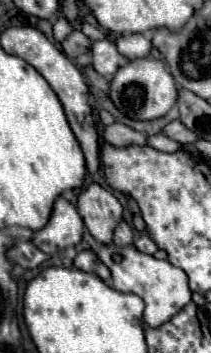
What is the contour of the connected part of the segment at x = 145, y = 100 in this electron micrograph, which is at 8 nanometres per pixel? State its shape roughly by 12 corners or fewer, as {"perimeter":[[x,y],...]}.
{"perimeter":[[135,59],[111,85],[113,105],[135,121],[177,101],[163,61]]}

